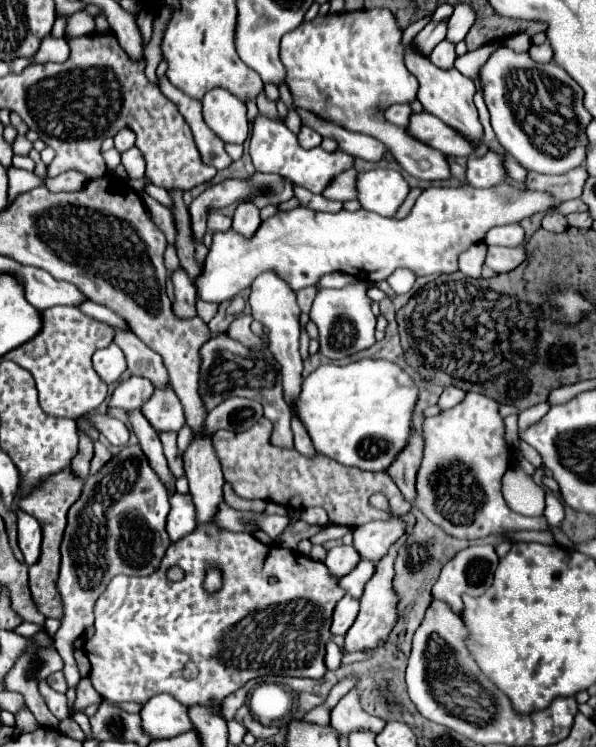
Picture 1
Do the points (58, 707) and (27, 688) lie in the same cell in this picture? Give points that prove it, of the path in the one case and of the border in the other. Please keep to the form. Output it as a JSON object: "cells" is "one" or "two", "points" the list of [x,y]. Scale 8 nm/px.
{"cells":"two","points":[[46,679],[41,679],[37,683],[37,689],[40,691],[41,697],[46,701],[46,704],[48,705],[50,712],[59,721]]}

